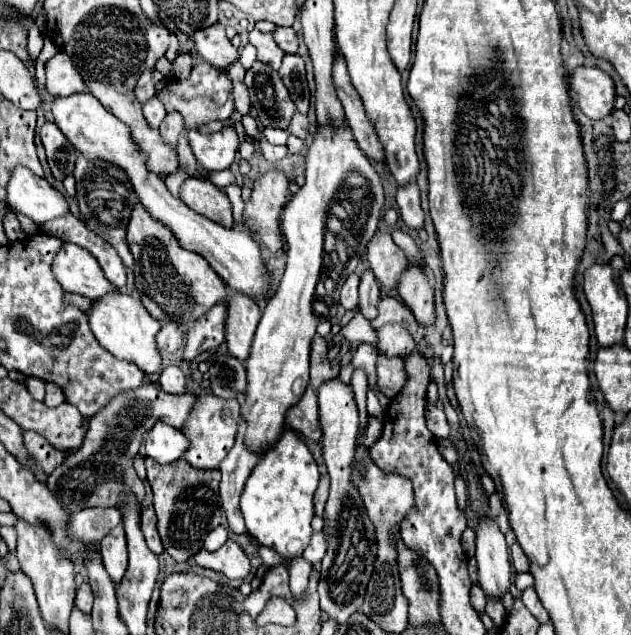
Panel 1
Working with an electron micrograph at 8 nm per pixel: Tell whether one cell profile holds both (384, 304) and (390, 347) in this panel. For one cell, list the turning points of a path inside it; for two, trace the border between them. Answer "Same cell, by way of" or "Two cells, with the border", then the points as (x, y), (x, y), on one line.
Two cells, with the border (377, 330), (386, 324), (402, 325), (405, 329), (409, 330), (410, 336), (413, 336), (418, 346)

